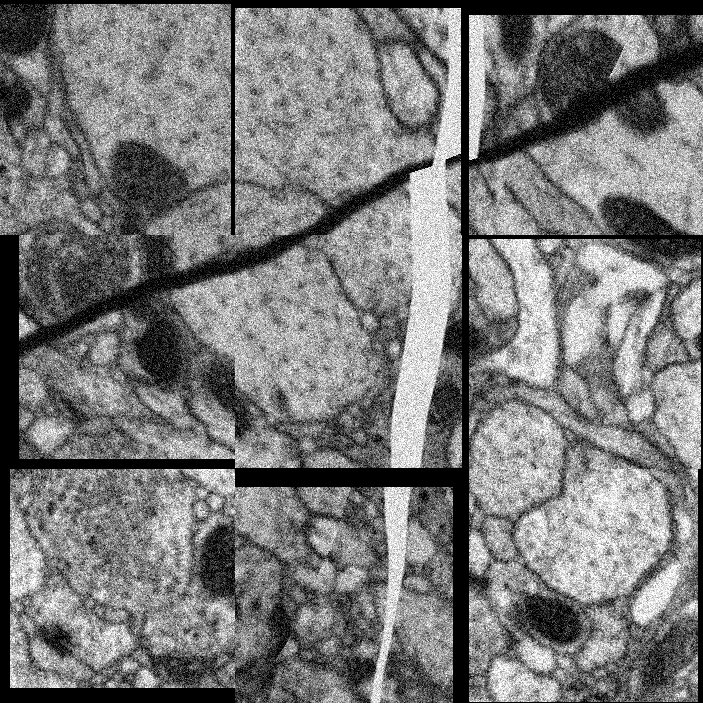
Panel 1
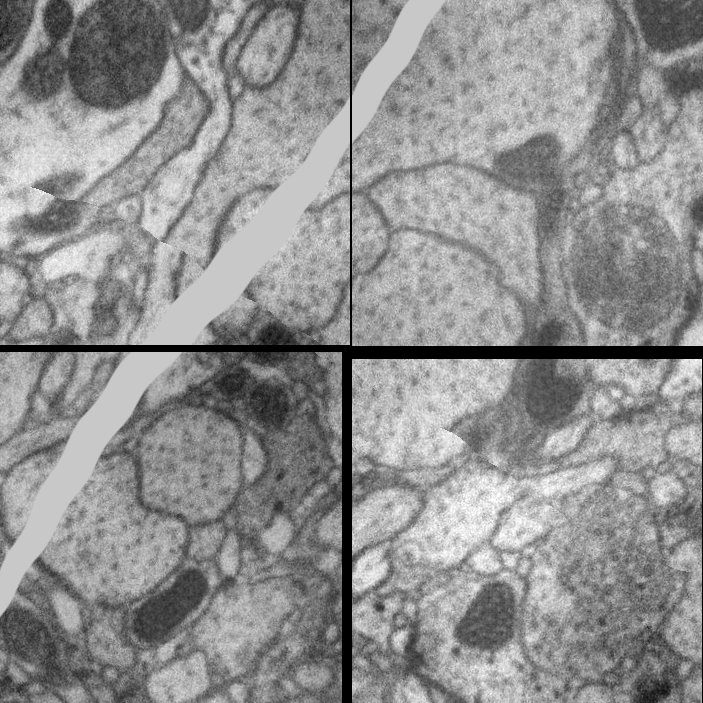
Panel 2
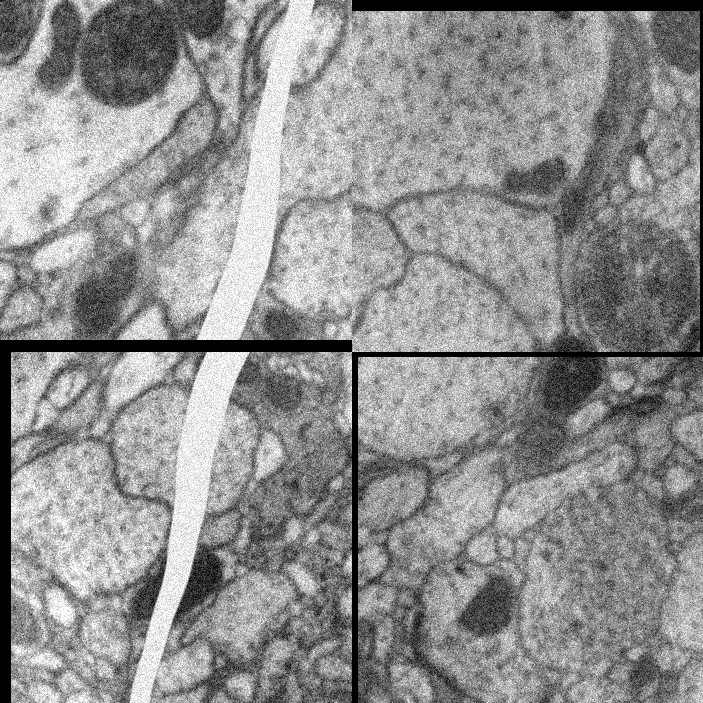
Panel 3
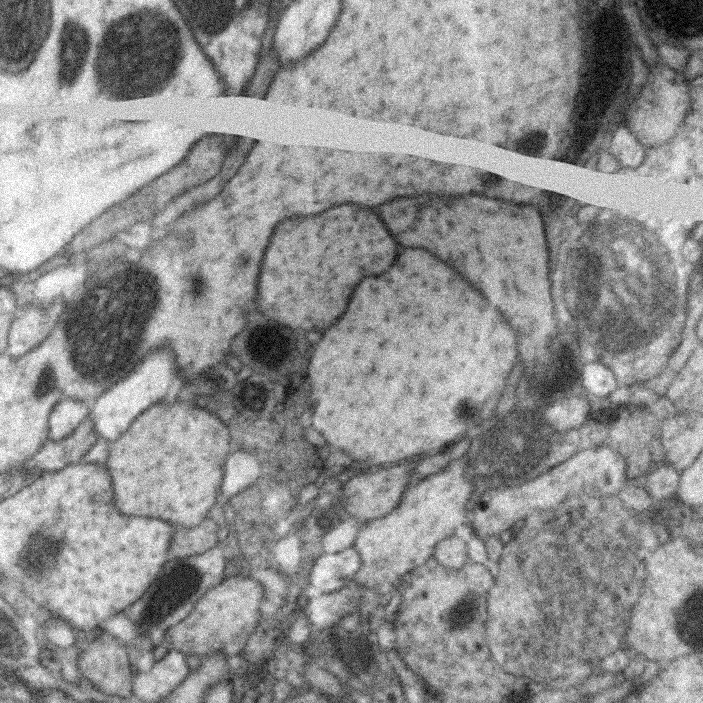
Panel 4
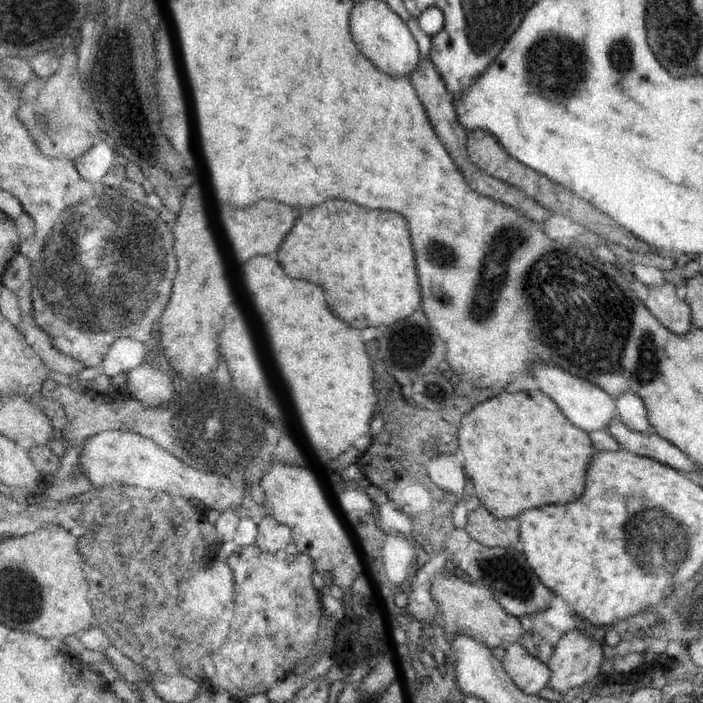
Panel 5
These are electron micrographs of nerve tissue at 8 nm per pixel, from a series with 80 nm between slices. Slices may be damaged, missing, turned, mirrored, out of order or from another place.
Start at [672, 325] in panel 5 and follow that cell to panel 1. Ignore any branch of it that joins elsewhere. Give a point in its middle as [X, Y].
[663, 349]

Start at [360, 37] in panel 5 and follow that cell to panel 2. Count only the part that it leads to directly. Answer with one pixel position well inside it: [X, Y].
[266, 52]

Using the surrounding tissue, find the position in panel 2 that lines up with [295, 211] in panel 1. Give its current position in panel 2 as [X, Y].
[394, 189]

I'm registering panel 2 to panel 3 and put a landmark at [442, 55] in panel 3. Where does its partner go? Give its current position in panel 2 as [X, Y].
[430, 38]

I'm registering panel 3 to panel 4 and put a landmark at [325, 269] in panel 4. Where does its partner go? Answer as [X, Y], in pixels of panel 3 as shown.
[342, 253]

